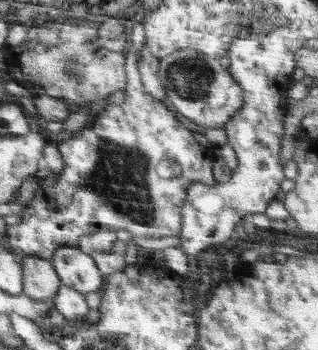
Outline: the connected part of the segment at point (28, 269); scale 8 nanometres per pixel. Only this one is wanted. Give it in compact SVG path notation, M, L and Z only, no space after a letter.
M34 255L21 260L23 265L23 292L34 299L51 300L63 285L51 261Z

